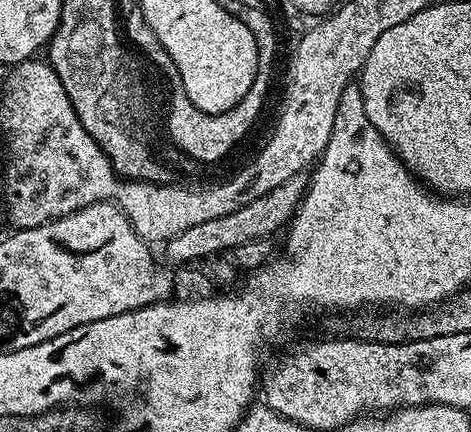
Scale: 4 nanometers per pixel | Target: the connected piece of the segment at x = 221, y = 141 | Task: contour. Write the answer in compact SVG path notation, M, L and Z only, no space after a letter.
M177 74L169 75L172 84L171 101L167 115L167 129L172 141L189 157L203 163L213 163L227 156L252 129L257 119L262 116L266 108L266 100L255 103L251 107L251 92L245 93L245 97L231 110L221 114L205 113L193 105L185 93L185 87L181 77Z

